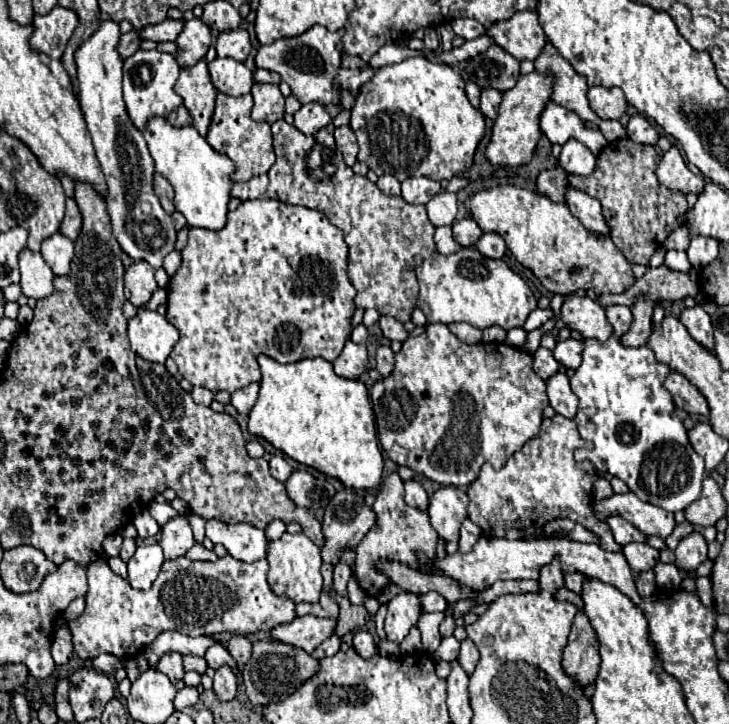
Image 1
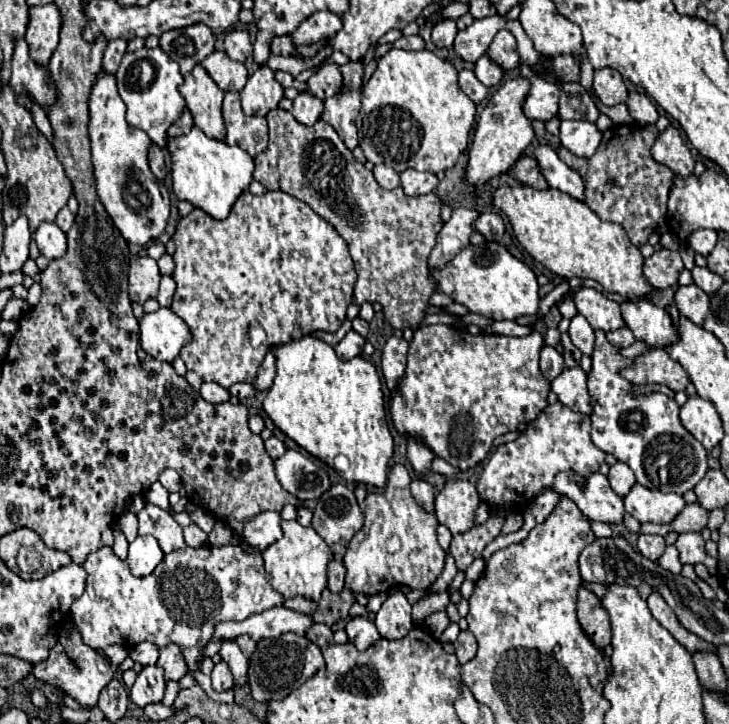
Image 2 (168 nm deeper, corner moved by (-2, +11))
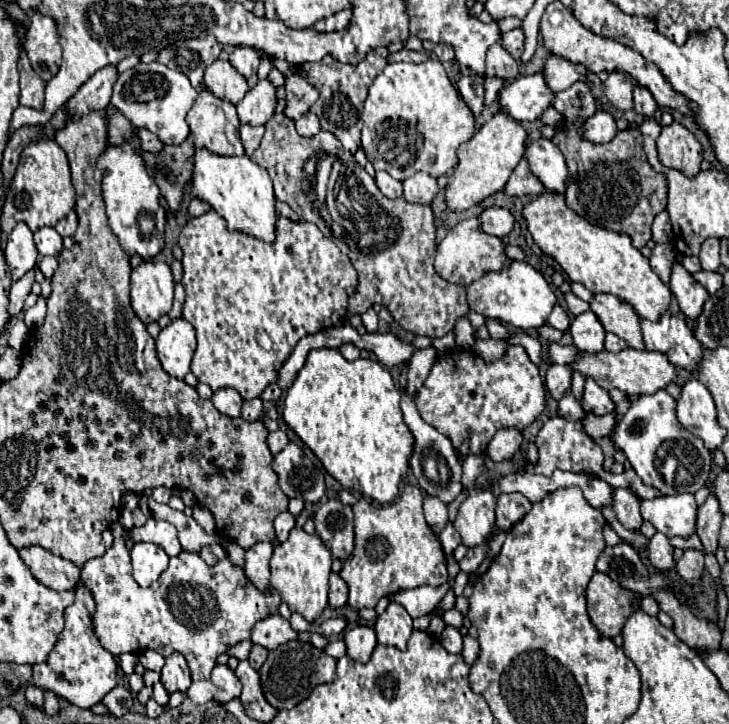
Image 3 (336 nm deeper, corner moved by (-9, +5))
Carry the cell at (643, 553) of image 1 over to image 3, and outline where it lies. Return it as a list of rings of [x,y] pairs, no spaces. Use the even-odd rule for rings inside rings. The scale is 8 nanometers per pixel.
[[[656,532],[652,536],[652,540],[648,542],[648,558],[652,562],[654,568],[658,570],[670,570],[674,568],[674,560],[672,560],[672,544],[668,542],[668,538],[660,532]]]

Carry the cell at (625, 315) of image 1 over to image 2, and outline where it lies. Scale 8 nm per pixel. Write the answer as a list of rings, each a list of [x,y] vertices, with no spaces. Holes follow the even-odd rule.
[[[651,300],[623,302],[621,314],[631,332],[635,334],[635,340],[645,342],[649,348],[665,348],[679,340],[679,332],[671,314],[665,308],[655,306]]]

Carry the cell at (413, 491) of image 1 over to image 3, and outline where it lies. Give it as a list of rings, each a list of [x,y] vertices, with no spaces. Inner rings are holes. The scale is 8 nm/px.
[[[426,496],[424,498],[424,516],[426,516],[426,522],[430,524],[430,528],[436,534],[440,534],[440,530],[448,522],[448,508],[446,508],[444,502],[440,502],[440,498]]]

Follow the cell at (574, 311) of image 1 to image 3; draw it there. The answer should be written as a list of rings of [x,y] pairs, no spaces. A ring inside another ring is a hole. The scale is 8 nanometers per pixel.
[[[594,294],[594,298],[590,300],[590,310],[598,316],[606,332],[624,338],[630,348],[644,350],[638,314],[632,310],[630,304],[620,302],[612,294]]]

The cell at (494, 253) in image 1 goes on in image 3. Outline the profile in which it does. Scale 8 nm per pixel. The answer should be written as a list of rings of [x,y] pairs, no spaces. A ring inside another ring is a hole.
[[[486,208],[480,214],[480,228],[486,234],[506,238],[514,226],[514,216],[506,208]]]

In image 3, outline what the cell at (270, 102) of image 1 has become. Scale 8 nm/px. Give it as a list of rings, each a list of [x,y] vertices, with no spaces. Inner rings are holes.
[[[266,78],[260,80],[238,104],[238,118],[250,126],[262,126],[276,110],[276,86]]]

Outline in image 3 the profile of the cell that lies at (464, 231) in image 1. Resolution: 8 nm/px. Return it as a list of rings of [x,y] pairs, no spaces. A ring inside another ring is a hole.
[[[478,218],[462,220],[454,228],[450,228],[446,238],[438,244],[438,250],[436,250],[436,272],[444,280],[448,280],[452,284],[468,286],[474,280],[478,280],[484,272],[500,270],[500,268],[508,266],[510,258],[506,258],[504,246],[506,244],[504,244],[502,238],[490,236],[490,234],[480,230],[480,220]]]

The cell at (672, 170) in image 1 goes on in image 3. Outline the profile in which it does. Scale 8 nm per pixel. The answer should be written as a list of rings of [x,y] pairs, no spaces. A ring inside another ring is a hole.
[[[672,122],[662,128],[658,138],[658,158],[666,168],[680,170],[684,176],[694,178],[700,172],[702,146],[692,132],[678,122]]]

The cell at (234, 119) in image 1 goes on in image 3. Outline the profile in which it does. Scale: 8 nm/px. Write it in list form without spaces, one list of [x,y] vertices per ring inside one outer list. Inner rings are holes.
[[[240,124],[240,138],[242,138],[242,144],[244,144],[244,150],[248,156],[254,154],[254,150],[260,146],[262,142],[262,136],[264,136],[264,126],[246,126],[246,124]]]

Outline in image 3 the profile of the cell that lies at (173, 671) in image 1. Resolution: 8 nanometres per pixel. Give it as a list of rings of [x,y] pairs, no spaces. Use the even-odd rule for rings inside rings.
[[[172,654],[166,658],[166,664],[162,668],[162,684],[172,694],[176,690],[186,692],[192,684],[190,670],[186,664],[186,658],[182,654]]]

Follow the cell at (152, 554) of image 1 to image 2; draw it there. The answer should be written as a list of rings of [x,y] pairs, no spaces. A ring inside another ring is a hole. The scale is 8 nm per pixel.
[[[137,536],[129,544],[127,564],[133,576],[149,576],[155,566],[163,560],[163,550],[153,536]]]

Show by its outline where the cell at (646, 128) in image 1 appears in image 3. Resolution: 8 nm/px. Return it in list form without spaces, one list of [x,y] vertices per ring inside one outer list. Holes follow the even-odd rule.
[[[636,86],[634,88],[634,112],[640,116],[646,116],[646,118],[652,118],[656,110],[658,110],[658,104],[652,98],[650,90],[644,86]]]

